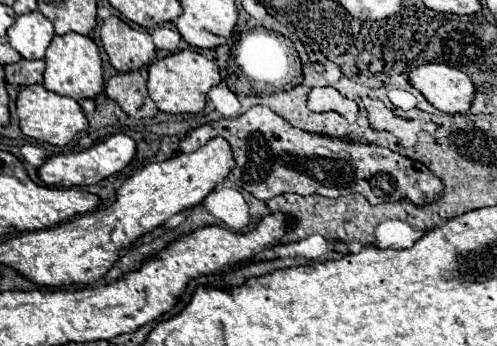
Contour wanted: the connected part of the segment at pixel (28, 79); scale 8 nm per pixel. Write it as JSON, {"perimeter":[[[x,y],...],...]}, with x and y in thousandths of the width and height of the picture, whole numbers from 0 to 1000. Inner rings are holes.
{"perimeter":[[[42,171],[38,182],[10,188],[10,228],[22,246],[66,246],[66,240],[87,240],[87,205],[91,205],[91,176],[54,176]]]}

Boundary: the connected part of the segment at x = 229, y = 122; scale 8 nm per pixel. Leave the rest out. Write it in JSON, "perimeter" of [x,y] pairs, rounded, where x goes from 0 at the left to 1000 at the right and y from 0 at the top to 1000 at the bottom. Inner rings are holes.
{"perimeter":[[[529,303],[505,309],[473,344],[441,344],[376,379],[360,402],[356,442],[388,442],[429,396],[449,396],[465,419],[473,448],[473,488],[465,494],[469,523],[517,575],[545,575],[561,558],[650,569],[726,558],[746,592],[763,592],[771,581],[803,581],[807,569],[819,569],[831,587],[855,587],[879,575],[891,552],[883,517],[867,506],[851,471],[827,465],[779,425],[694,413],[686,402],[610,379]],[[759,500],[779,500],[795,523],[795,552],[787,564],[759,569],[751,558],[746,517]]]}

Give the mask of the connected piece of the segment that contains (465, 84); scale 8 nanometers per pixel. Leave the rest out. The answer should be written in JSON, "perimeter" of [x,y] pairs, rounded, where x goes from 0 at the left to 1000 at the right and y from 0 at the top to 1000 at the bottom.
{"perimeter":[[[855,182],[823,211],[823,240],[891,327],[940,327],[956,286],[952,234],[895,182]]]}

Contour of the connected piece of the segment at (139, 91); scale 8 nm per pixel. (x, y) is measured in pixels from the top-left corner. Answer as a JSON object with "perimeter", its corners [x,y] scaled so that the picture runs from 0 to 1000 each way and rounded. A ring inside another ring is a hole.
{"perimeter":[[[280,205],[223,223],[211,246],[211,269],[215,280],[231,286],[260,338],[276,344],[276,327],[320,327],[316,303],[296,269],[296,234]]]}

